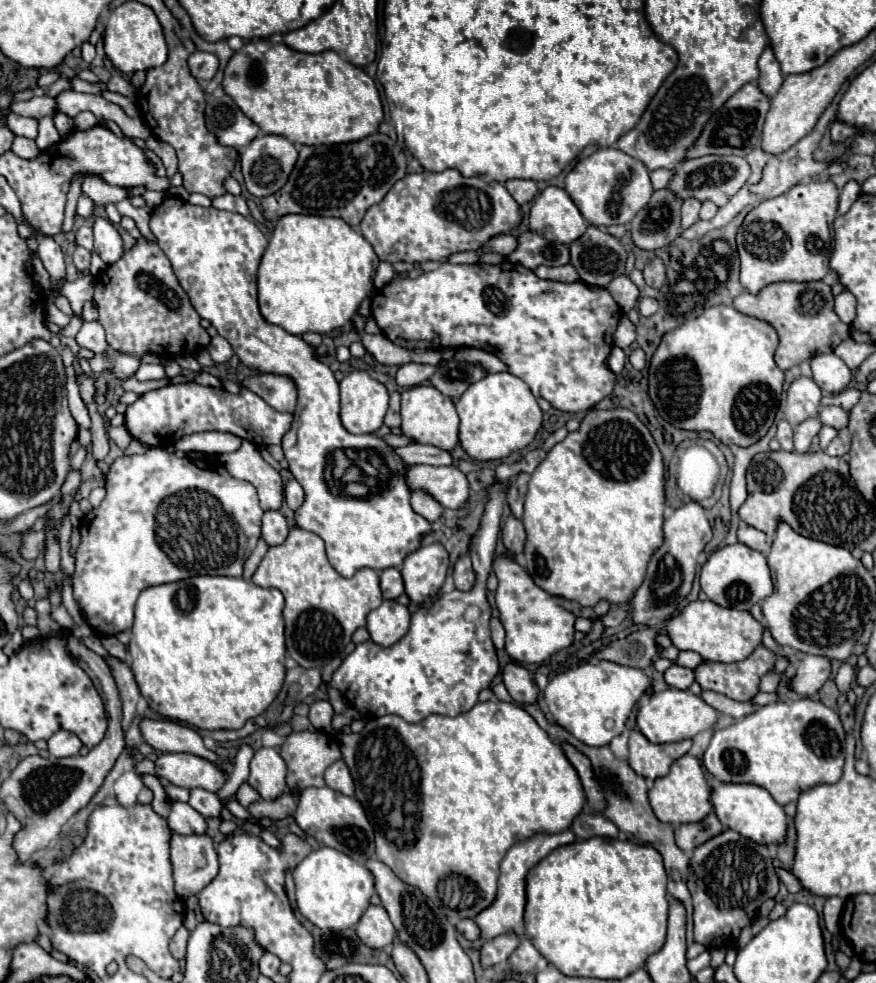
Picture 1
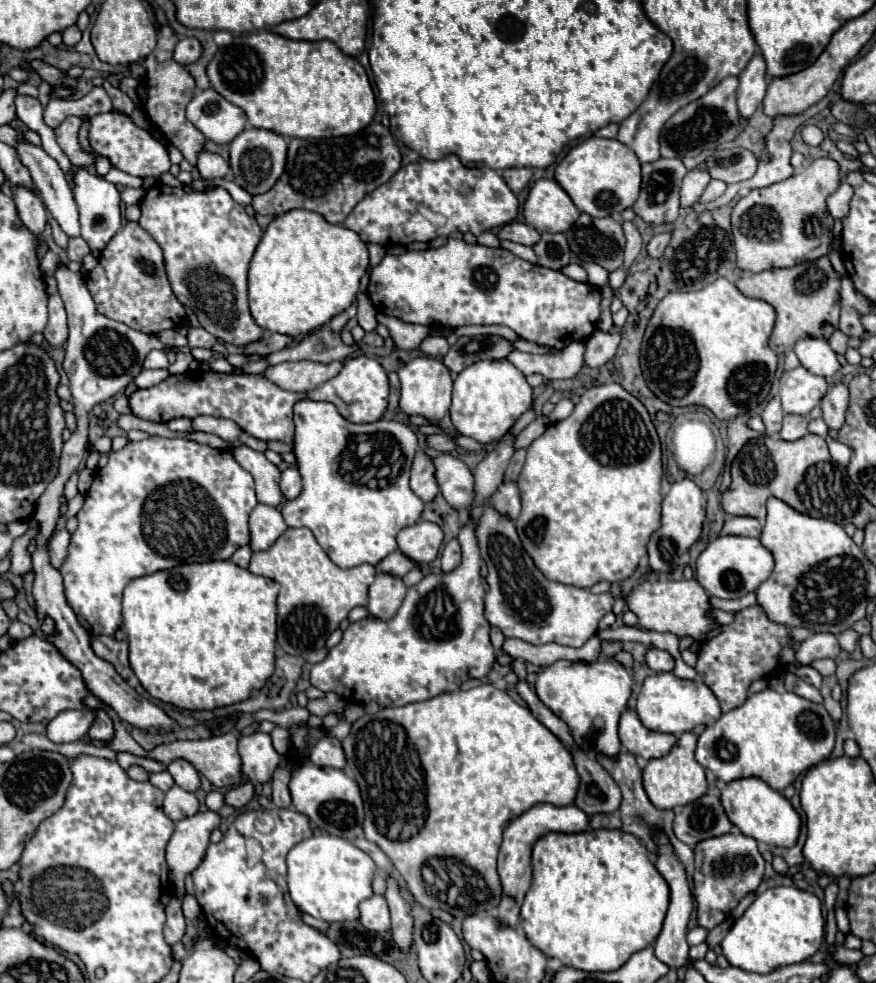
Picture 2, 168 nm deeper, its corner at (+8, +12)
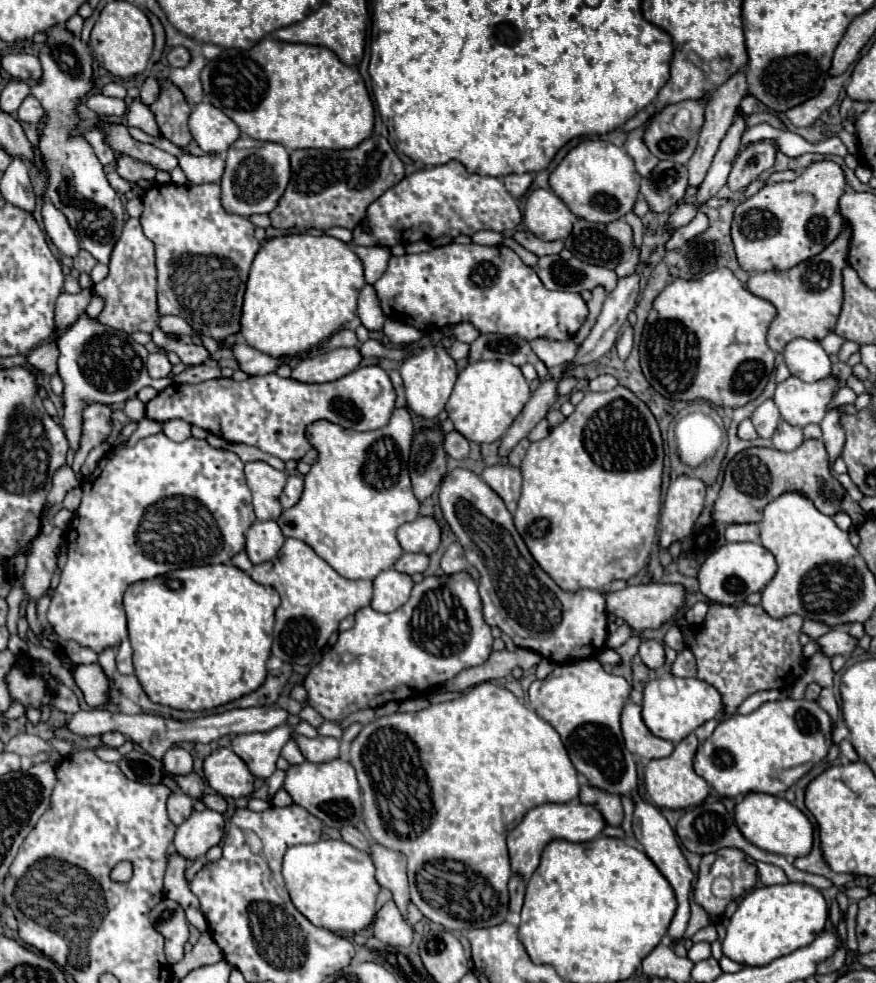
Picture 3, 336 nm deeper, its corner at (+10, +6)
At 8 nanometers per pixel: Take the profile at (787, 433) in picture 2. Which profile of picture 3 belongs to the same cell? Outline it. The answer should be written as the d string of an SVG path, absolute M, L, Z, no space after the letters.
M782 422L782 424L778 426L778 430L774 432L774 436L772 436L772 442L774 442L774 448L776 448L776 450L790 452L790 450L798 448L798 446L804 442L802 428L792 426L792 424L788 424L788 422Z

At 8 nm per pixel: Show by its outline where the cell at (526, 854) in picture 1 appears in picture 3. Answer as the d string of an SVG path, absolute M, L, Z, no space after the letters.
M572 800L568 804L542 804L542 806L532 808L524 816L524 820L508 834L508 852L510 852L512 874L518 874L524 880L528 880L534 874L534 870L538 868L542 848L550 840L564 838L568 842L590 842L602 832L604 826L606 826L606 822L600 816L600 812L594 810L592 806L580 804L578 800Z

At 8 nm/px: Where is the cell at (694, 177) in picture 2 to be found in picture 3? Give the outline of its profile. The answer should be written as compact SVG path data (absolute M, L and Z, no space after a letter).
M738 70L738 72L736 72L728 82L724 82L722 86L718 86L718 88L712 92L710 102L708 102L708 106L706 106L706 116L704 116L704 118L706 118L706 122L704 122L702 132L700 132L698 148L696 148L694 156L690 158L690 162L686 164L688 174L690 174L688 184L690 184L692 188L698 188L698 186L702 184L702 178L706 178L706 170L710 170L710 162L712 162L712 158L714 158L714 154L716 154L716 150L718 150L718 146L720 146L720 140L724 138L724 134L726 134L728 126L732 124L732 118L734 118L734 114L736 114L738 102L742 100L742 96L746 94L746 90L748 90L746 76L744 76L744 72L742 72L742 70Z

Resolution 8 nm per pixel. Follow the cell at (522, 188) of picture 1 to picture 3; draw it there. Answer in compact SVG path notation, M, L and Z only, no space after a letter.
M510 174L510 176L504 176L502 182L514 198L520 198L522 194L526 194L526 190L532 182L532 176L530 174Z

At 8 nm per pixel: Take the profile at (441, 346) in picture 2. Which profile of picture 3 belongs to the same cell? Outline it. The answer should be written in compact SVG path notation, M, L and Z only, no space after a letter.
M452 342L452 346L450 346L450 356L456 360L456 362L460 362L460 360L466 360L466 356L468 356L468 344L464 344L464 342Z

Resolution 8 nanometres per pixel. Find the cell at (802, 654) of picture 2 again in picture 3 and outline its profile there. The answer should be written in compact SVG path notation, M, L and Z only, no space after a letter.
M830 630L830 632L826 632L824 636L820 636L816 642L818 642L818 646L820 646L820 652L822 652L824 656L828 656L828 658L838 656L838 654L846 656L846 654L850 654L850 652L856 648L856 644L858 644L856 638L848 636L846 630Z

